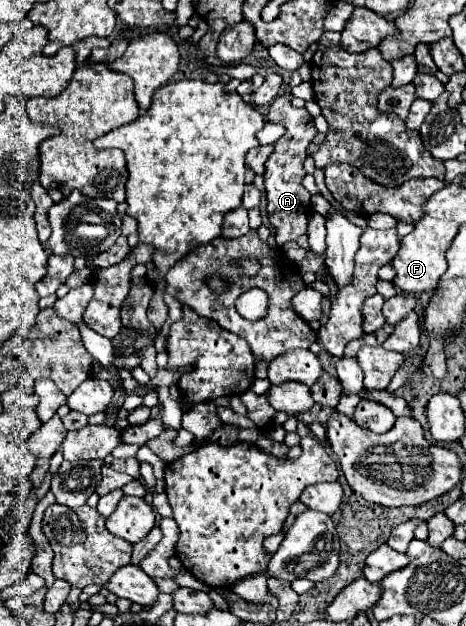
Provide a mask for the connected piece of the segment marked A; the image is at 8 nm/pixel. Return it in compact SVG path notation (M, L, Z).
M277 97L271 107L267 121L285 125L287 133L277 139L275 151L265 163L265 191L267 191L267 213L269 221L275 227L275 241L277 245L285 245L287 241L297 241L297 237L307 233L307 217L311 211L311 193L301 185L305 177L303 161L307 157L307 147L311 139L315 137L317 129L313 125L313 119L305 109L297 109L291 105L287 97Z

